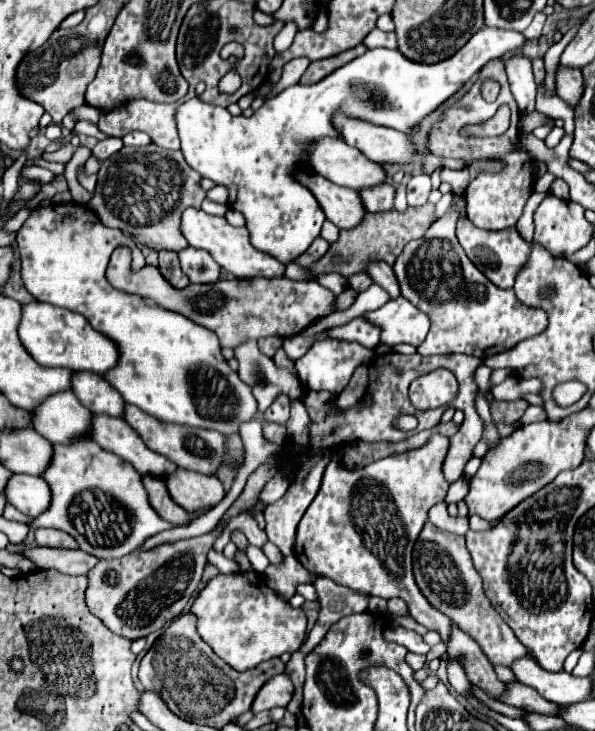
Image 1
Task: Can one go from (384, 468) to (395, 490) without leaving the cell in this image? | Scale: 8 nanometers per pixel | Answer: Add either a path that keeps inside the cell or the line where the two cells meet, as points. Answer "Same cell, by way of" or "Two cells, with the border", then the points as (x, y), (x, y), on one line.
Same cell, by way of (392, 474)

